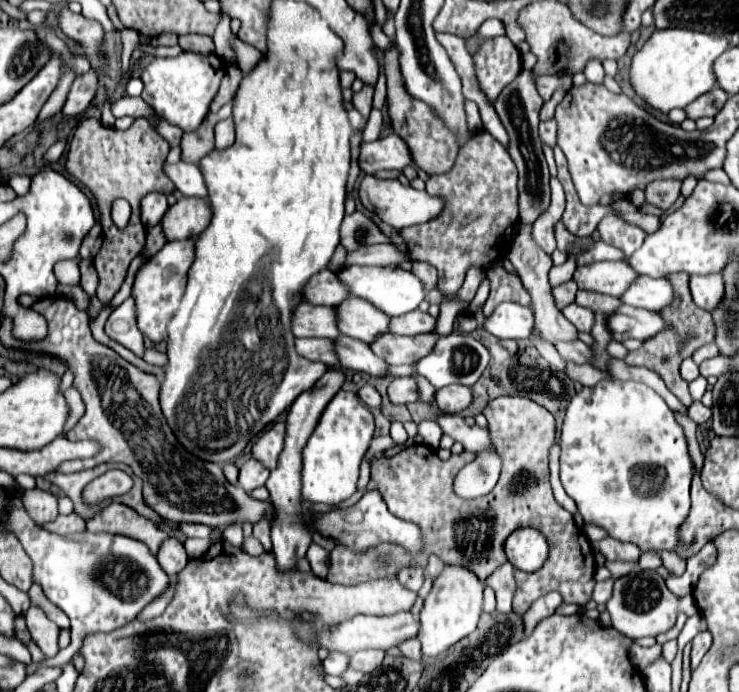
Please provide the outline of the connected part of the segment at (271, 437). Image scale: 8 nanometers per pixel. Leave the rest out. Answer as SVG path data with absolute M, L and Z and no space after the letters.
M276 421L268 431L264 431L256 439L256 443L252 445L252 457L262 461L268 469L274 469L276 461L278 461L278 455L284 447L284 433L286 433L284 423Z

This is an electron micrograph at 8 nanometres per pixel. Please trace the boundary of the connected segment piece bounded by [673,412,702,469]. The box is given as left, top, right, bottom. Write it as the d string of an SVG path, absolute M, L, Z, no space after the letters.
M673 412L677 422L684 430L685 436L688 437L688 447L692 451L692 457L694 457L694 463L698 469L702 469L702 451L698 447L698 441L696 441L697 427L698 425L690 418L678 413Z

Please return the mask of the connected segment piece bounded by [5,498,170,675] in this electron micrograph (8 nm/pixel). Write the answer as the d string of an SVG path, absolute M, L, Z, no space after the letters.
M19 498L8 504L5 523L9 531L16 533L34 563L34 581L40 583L46 597L70 617L70 645L41 663L30 663L28 675L40 667L58 667L68 663L88 633L108 633L124 627L170 585L170 577L142 541L90 531L78 537L54 535L32 523Z

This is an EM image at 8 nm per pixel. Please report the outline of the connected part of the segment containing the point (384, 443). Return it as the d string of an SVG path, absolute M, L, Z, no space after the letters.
M386 435L386 437L376 437L372 443L370 443L370 449L368 449L368 455L366 455L366 459L374 459L374 453L378 453L378 451L386 451L386 449L390 449L390 447L394 447L394 441Z

